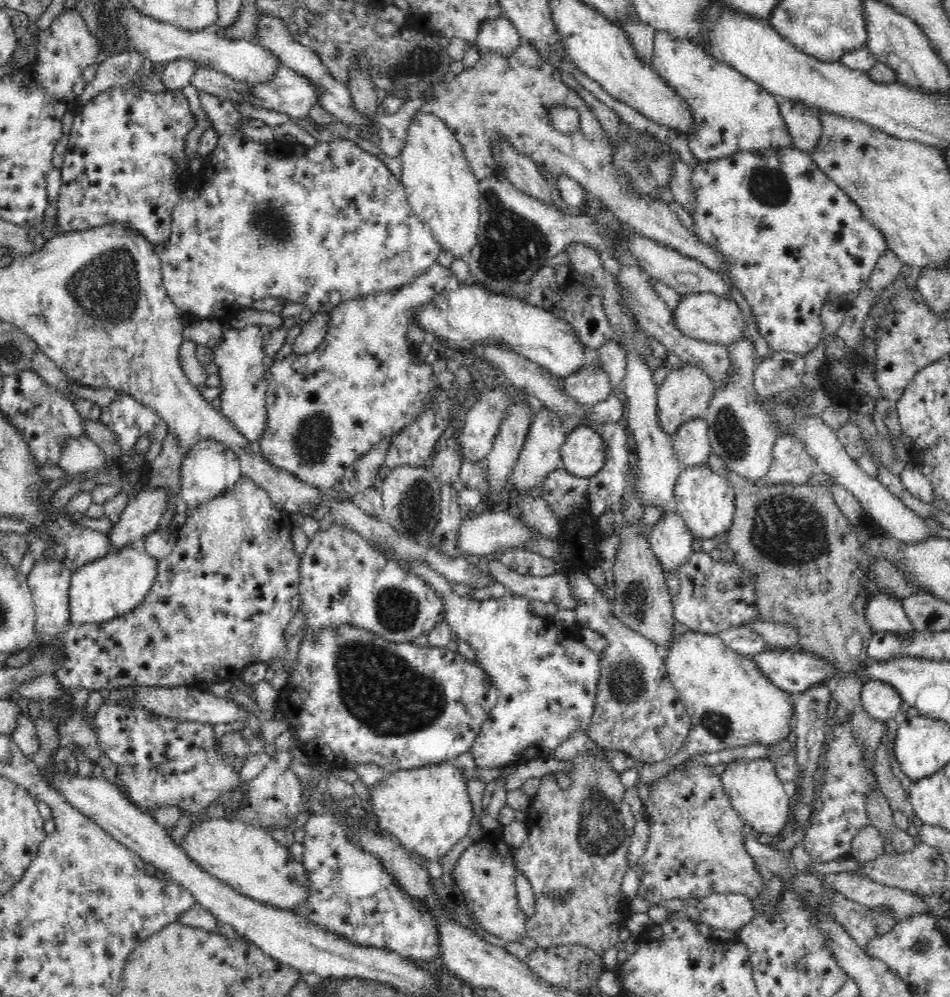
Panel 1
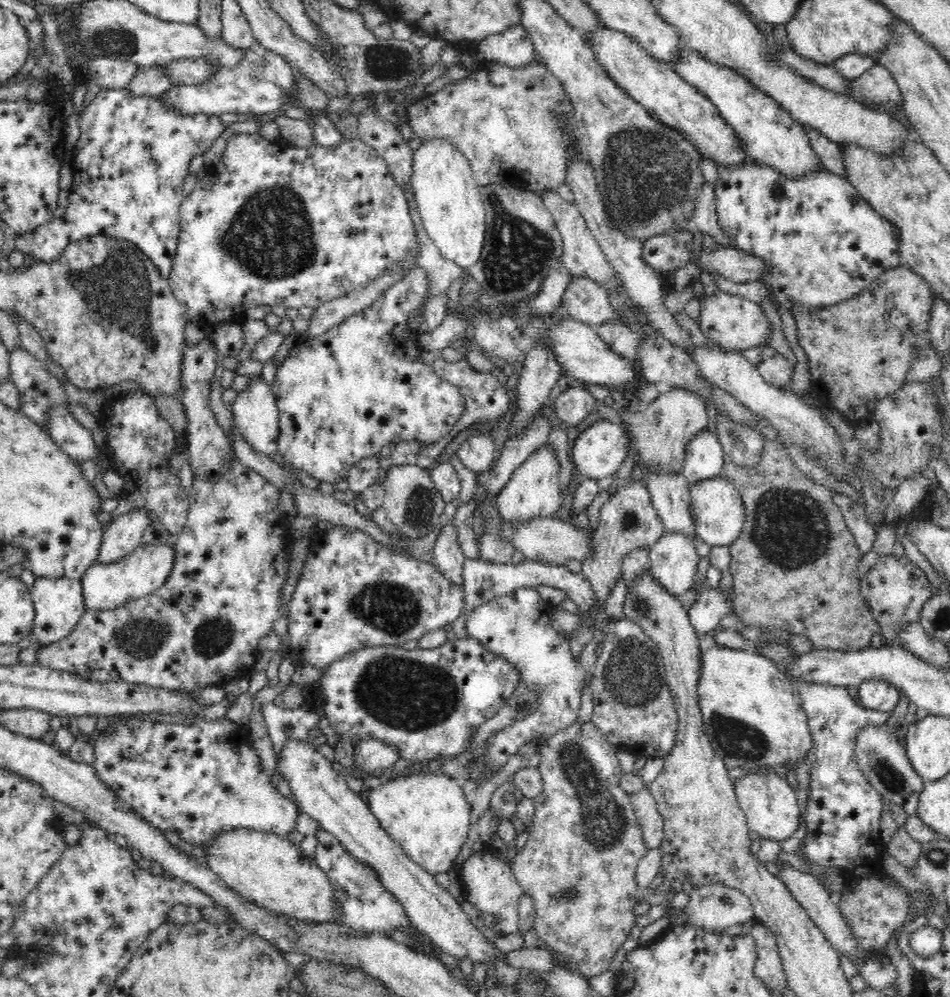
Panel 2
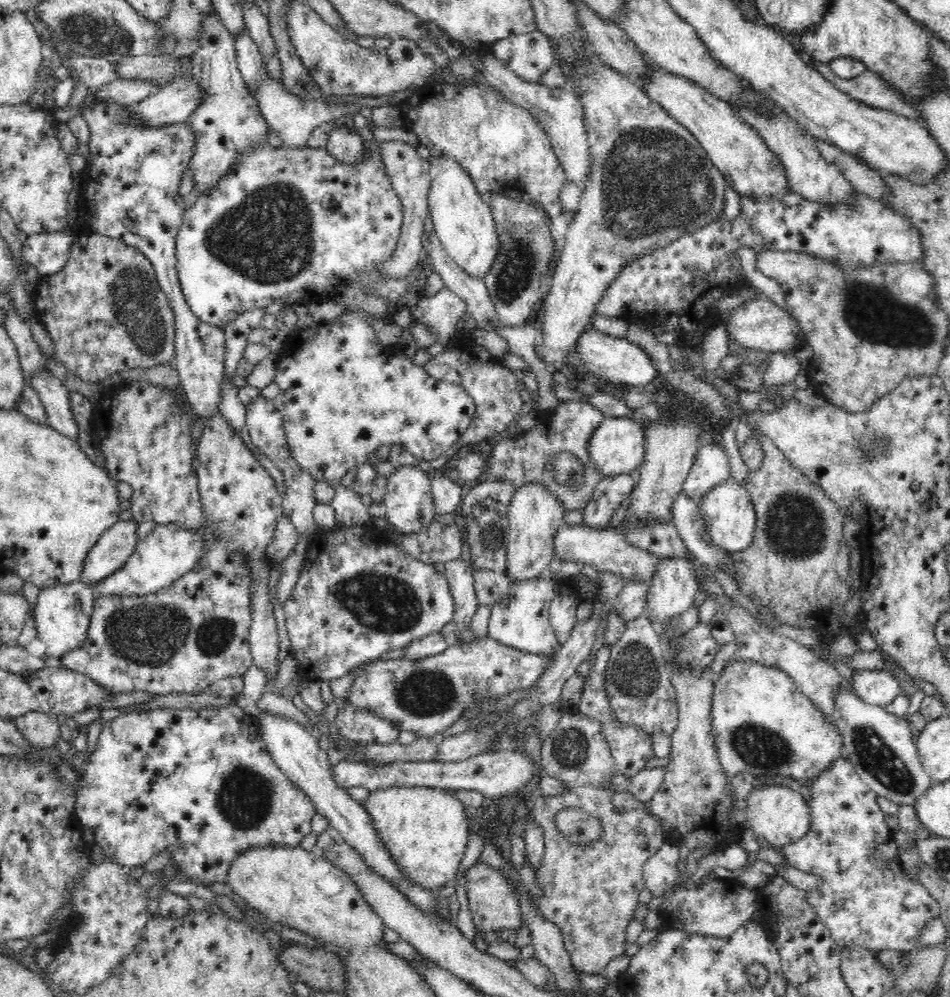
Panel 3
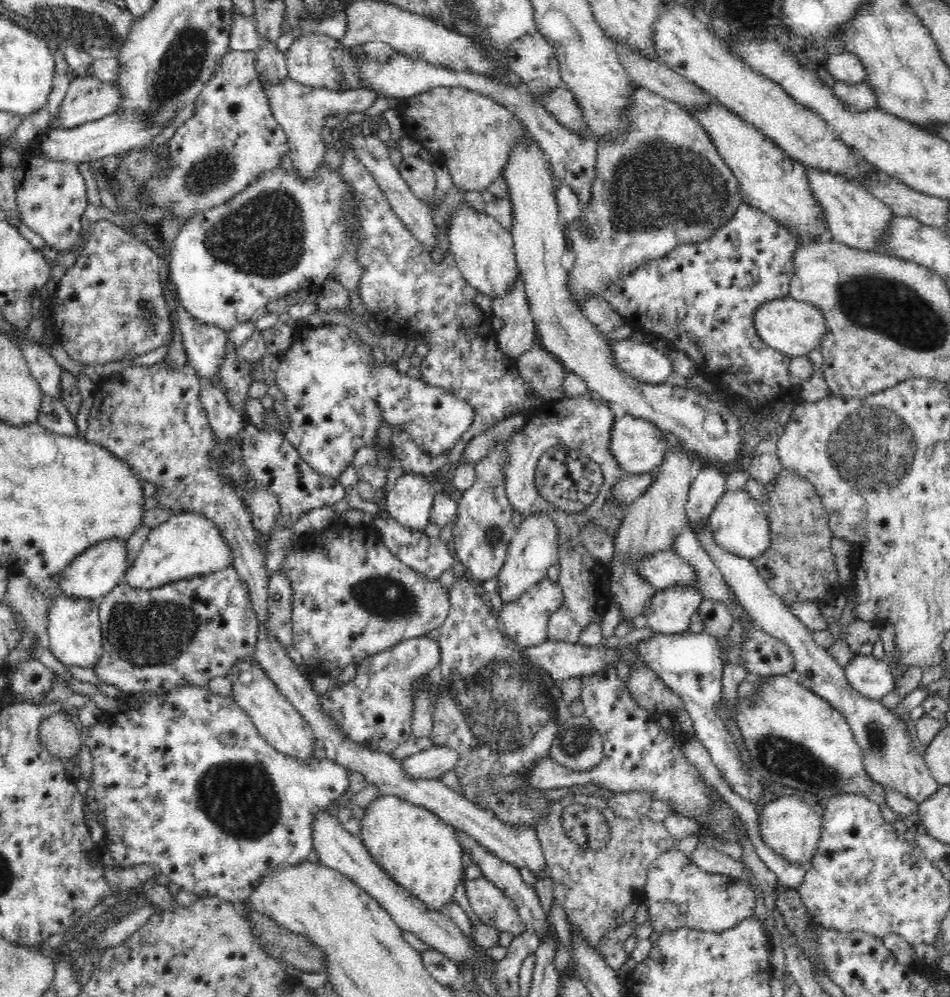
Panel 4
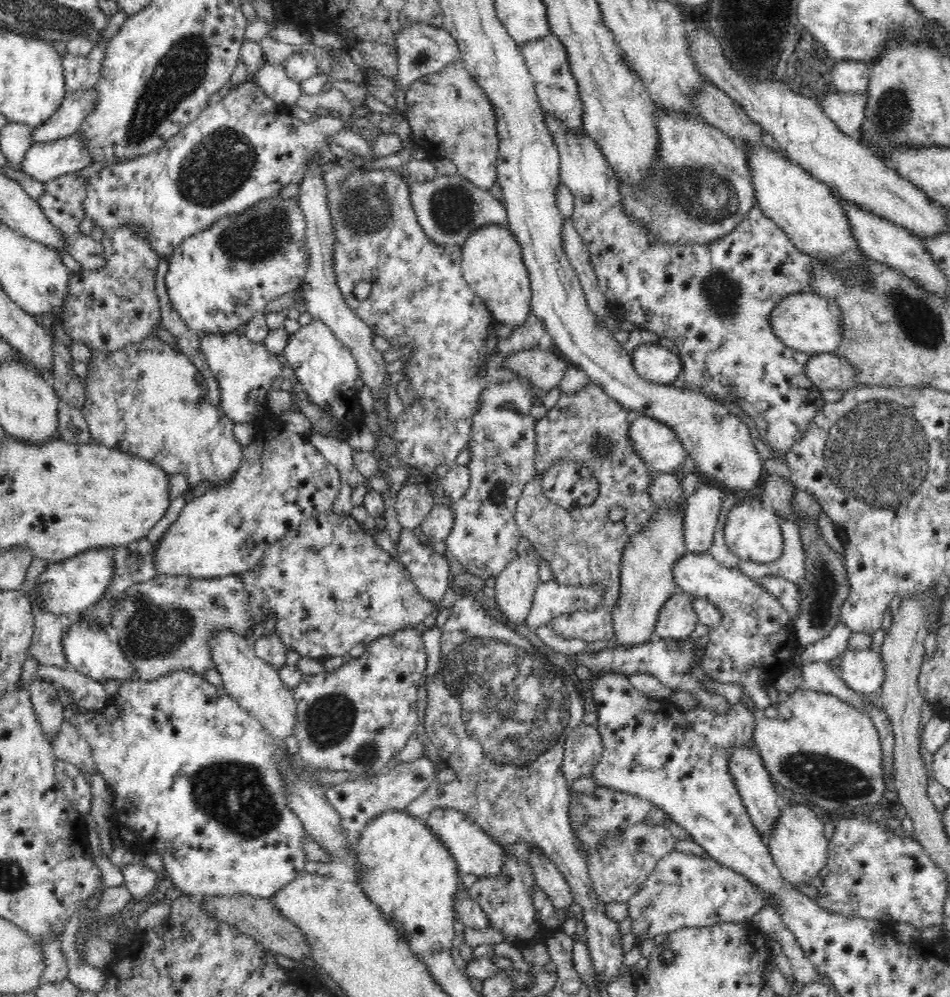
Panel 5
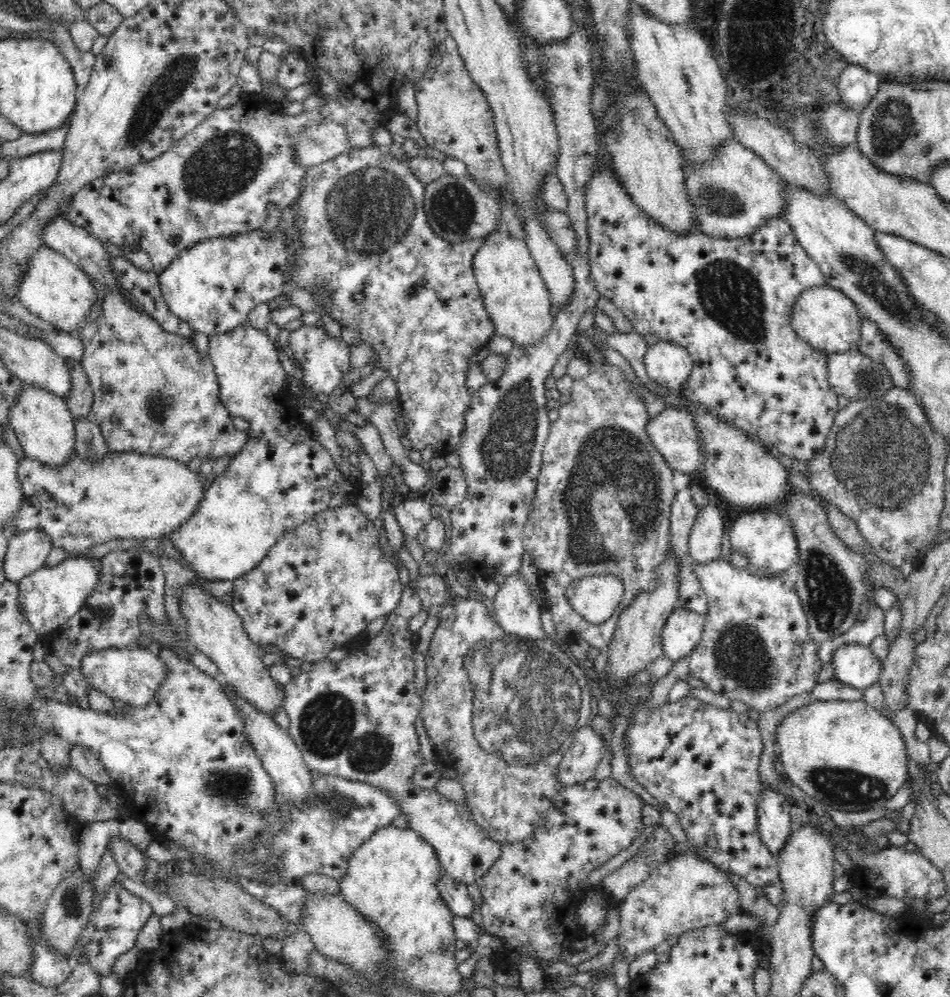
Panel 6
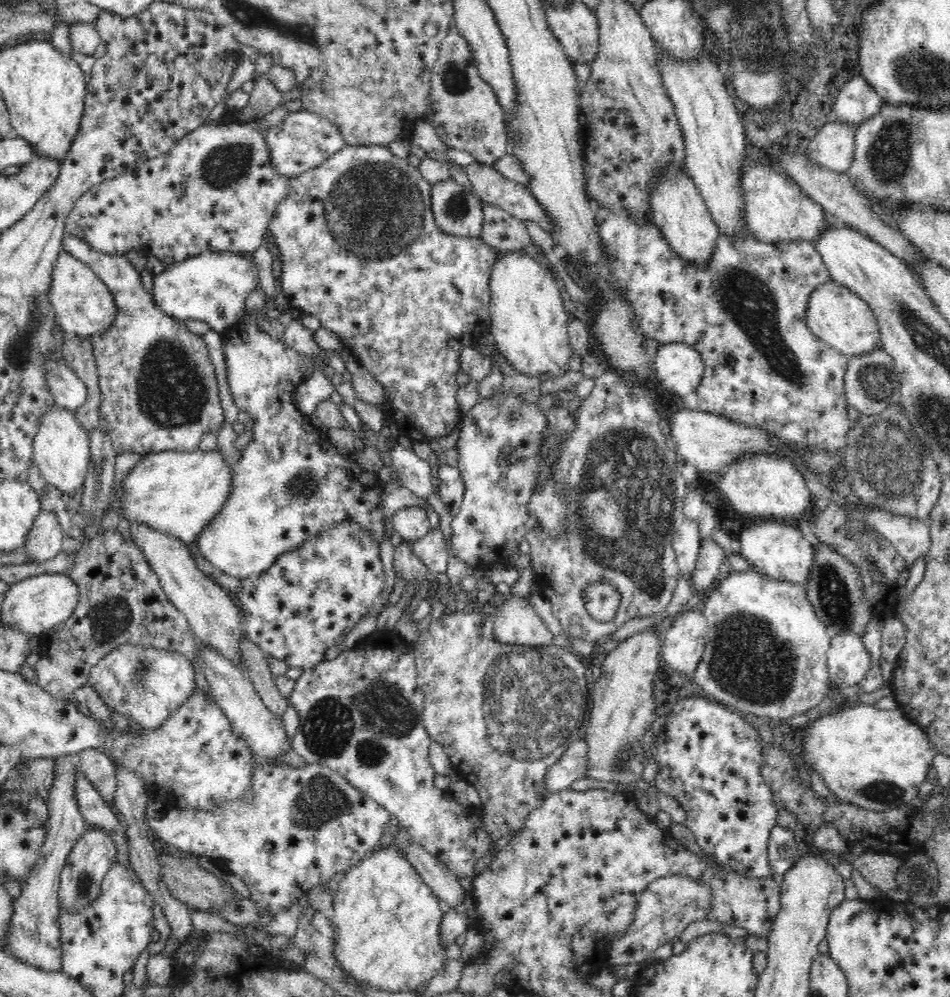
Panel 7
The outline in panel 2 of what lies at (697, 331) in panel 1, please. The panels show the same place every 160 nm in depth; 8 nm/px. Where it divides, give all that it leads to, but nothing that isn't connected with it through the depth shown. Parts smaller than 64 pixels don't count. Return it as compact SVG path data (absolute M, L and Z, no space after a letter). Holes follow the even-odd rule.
M716 291L711 296L701 298L701 310L698 326L703 336L713 342L718 342L727 351L741 351L753 346L762 345L763 348L770 342L770 323L764 311L756 303L724 291Z

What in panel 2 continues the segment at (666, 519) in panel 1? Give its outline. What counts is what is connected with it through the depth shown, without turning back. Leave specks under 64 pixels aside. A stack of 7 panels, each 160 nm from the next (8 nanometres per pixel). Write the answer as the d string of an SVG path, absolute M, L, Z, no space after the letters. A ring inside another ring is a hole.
M666 531L661 539L658 539L649 548L649 569L654 579L668 593L678 599L686 596L696 581L696 565L700 556L694 547L692 536L684 533Z

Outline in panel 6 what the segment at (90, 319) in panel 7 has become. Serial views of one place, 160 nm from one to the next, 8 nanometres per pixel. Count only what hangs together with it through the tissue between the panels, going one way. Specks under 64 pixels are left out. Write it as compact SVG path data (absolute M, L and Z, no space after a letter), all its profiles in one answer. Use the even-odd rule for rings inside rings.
M42 246L32 256L27 271L21 276L17 297L24 308L34 316L51 322L58 331L73 334L82 329L82 324L89 315L93 302L102 297L98 295L90 279L90 276L62 254Z

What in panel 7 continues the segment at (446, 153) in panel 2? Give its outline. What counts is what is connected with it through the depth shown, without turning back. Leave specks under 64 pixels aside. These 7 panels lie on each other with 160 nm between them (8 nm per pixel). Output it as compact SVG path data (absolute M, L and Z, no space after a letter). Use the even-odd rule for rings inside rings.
M508 251L506 258L497 258L490 275L489 313L491 327L489 332L494 336L498 351L504 355L513 367L526 376L548 374L546 380L561 377L570 372L568 365L572 351L568 342L568 321L573 316L564 309L560 289L551 273L540 265L532 256L520 251Z

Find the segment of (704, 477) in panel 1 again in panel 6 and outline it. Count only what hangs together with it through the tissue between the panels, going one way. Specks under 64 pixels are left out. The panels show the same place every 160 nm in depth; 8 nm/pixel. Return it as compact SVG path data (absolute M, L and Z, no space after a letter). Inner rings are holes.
M775 509L738 510L738 516L729 524L731 550L744 554L749 564L774 574L784 574L799 557L798 541L792 525Z

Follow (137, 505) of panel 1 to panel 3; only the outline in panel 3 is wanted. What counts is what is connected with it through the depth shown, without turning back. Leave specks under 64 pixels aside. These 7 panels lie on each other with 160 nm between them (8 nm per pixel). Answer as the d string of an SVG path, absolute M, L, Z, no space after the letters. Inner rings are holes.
M134 518L119 520L105 530L85 558L81 580L93 586L122 568L138 544L138 525Z

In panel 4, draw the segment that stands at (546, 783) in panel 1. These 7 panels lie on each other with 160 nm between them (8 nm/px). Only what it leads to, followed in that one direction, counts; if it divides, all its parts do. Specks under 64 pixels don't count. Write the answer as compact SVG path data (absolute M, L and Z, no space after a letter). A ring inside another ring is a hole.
M582 712L559 726L549 757L567 769L588 772L604 758L603 739L592 721ZM614 811L604 816L608 818L608 825L616 830L616 842L608 842L600 850L579 848L562 828L560 814L546 813L535 826L547 868L551 872L554 902L564 909L571 932L579 932L596 951L608 930L622 926L618 913L642 899L654 859L674 845L672 835L662 821L653 821L647 816L628 820L618 817Z

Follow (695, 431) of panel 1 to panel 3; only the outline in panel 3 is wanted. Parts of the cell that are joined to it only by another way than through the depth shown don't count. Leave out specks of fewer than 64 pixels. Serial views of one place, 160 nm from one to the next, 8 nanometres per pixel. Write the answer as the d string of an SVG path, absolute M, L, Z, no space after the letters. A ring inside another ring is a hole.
M702 444L683 484L683 492L699 502L714 486L730 477L729 457L721 445Z

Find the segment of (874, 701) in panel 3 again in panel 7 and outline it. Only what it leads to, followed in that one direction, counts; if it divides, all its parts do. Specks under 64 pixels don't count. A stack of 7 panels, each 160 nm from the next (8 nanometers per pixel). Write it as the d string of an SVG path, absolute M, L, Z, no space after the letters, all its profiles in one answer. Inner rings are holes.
M838 634L827 652L830 681L838 687L854 686L866 679L873 664L860 635Z

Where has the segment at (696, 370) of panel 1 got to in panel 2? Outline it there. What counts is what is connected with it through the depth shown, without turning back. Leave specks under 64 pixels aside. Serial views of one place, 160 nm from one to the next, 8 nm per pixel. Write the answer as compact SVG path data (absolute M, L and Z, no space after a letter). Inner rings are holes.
M683 388L662 389L660 396L649 405L639 408L639 411L618 410L621 418L630 424L630 432L636 442L636 452L639 452L643 462L642 474L652 471L666 471L666 473L680 473L686 456L686 446L696 434L706 429L708 417L706 403L702 396Z

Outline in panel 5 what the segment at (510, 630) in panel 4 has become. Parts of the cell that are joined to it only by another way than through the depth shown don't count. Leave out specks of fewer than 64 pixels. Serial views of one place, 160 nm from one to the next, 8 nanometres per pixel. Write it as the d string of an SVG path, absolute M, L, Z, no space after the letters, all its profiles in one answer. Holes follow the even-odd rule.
M555 580L540 582L534 591L533 606L528 614L526 628L535 632L537 628L548 625L553 618L565 613L572 613L578 610L594 610L604 602L605 590L603 586L566 586L558 584Z

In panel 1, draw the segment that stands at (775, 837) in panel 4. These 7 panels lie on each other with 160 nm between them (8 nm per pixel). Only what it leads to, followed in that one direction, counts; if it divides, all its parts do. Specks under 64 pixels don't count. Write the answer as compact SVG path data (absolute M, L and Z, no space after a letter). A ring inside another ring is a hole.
M770 760L730 761L720 775L726 794L731 798L733 809L752 831L776 836L783 829L789 817L791 800L776 775L775 764Z

